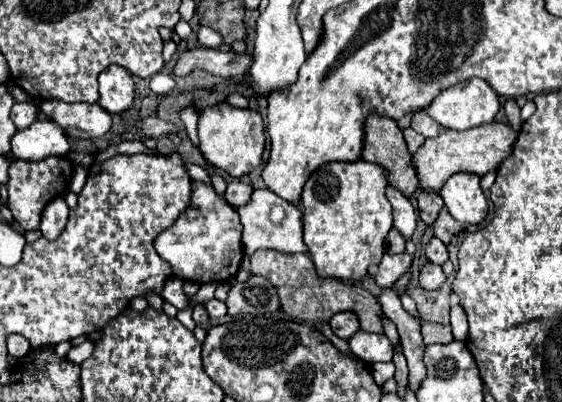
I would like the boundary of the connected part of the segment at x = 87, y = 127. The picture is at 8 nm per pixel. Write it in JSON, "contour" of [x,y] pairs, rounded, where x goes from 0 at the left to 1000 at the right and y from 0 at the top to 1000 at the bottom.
{"contour":[[[85,249],[71,259],[71,274],[93,294],[132,348],[185,338],[199,313],[199,289],[174,259],[117,259],[107,249]]]}

